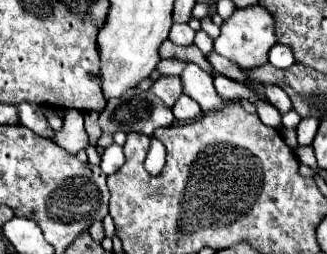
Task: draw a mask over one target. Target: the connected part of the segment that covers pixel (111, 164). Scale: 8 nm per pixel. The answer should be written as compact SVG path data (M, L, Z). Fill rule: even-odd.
M109 145L101 155L101 169L103 171L117 171L125 163L123 149L119 145Z

